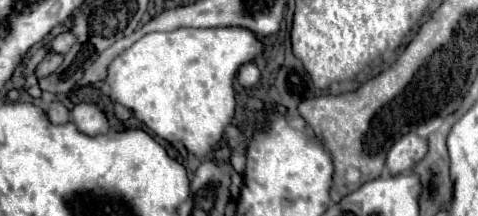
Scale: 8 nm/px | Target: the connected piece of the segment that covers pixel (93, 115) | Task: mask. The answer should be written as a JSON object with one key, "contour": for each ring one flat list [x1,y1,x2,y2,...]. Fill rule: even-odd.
{"contour":[[79,103,71,111,71,121,77,125,77,129,85,135,107,135,109,133,109,123,105,115,89,103]]}

